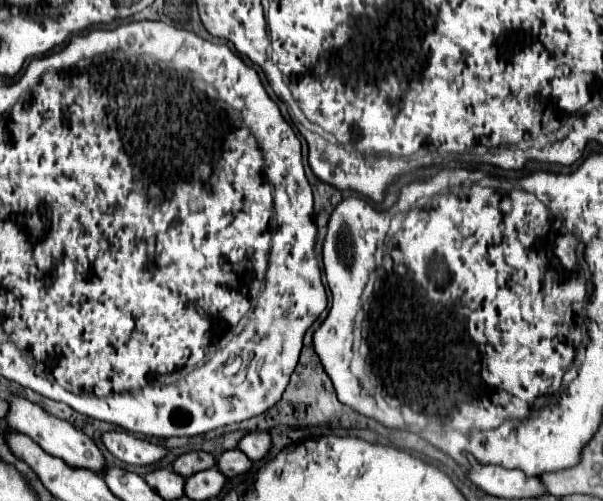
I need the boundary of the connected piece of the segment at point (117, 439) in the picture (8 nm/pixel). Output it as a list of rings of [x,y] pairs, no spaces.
[[[108,431],[102,435],[102,443],[106,449],[124,463],[130,465],[150,465],[160,461],[166,455],[166,449],[160,445],[152,445],[150,441],[136,439],[124,431]]]

